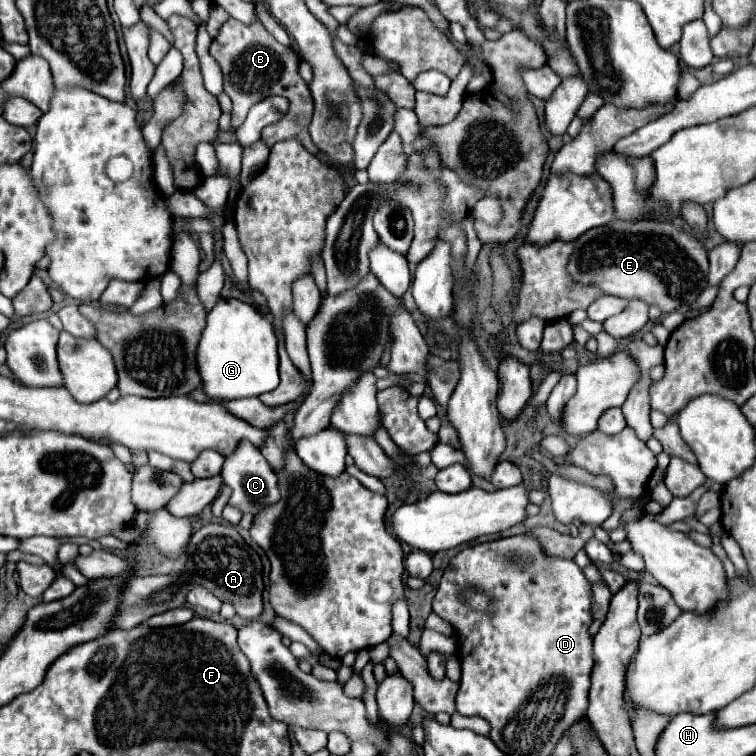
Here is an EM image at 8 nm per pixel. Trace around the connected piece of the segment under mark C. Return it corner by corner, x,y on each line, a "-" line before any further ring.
242,441
236,451
226,457
226,463
222,467
222,479
224,483
232,489
232,497
230,497
230,505
240,509
242,513
252,513
256,515
258,511
262,511
264,507
276,503
276,499
280,499
280,491
278,491
278,477
276,473
268,467
266,459
262,457
262,453
250,443
250,441

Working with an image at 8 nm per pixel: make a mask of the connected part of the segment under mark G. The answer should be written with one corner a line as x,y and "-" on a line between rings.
220,299
206,317
206,329
198,343
196,361
202,391
212,401
258,397
278,387
278,351
272,325
248,303

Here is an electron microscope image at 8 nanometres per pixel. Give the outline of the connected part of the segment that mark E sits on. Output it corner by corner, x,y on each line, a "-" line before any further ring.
612,221
604,227
596,227
586,231
574,241
574,257
570,257
568,273
576,283
596,285
606,295
624,297
624,299
640,299
648,305
658,305
662,313
670,313
680,307
692,305
698,295
708,285
708,251
706,247
692,235
678,229
672,223
650,223
650,221

